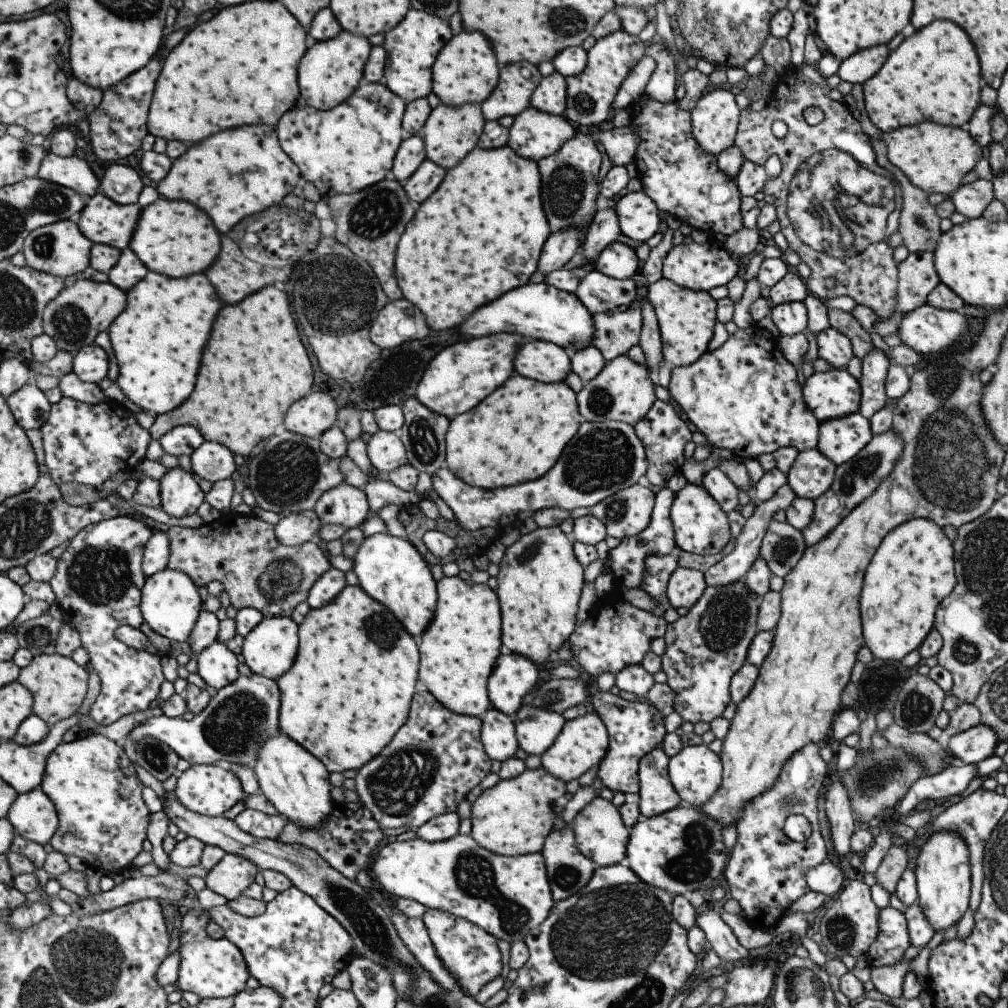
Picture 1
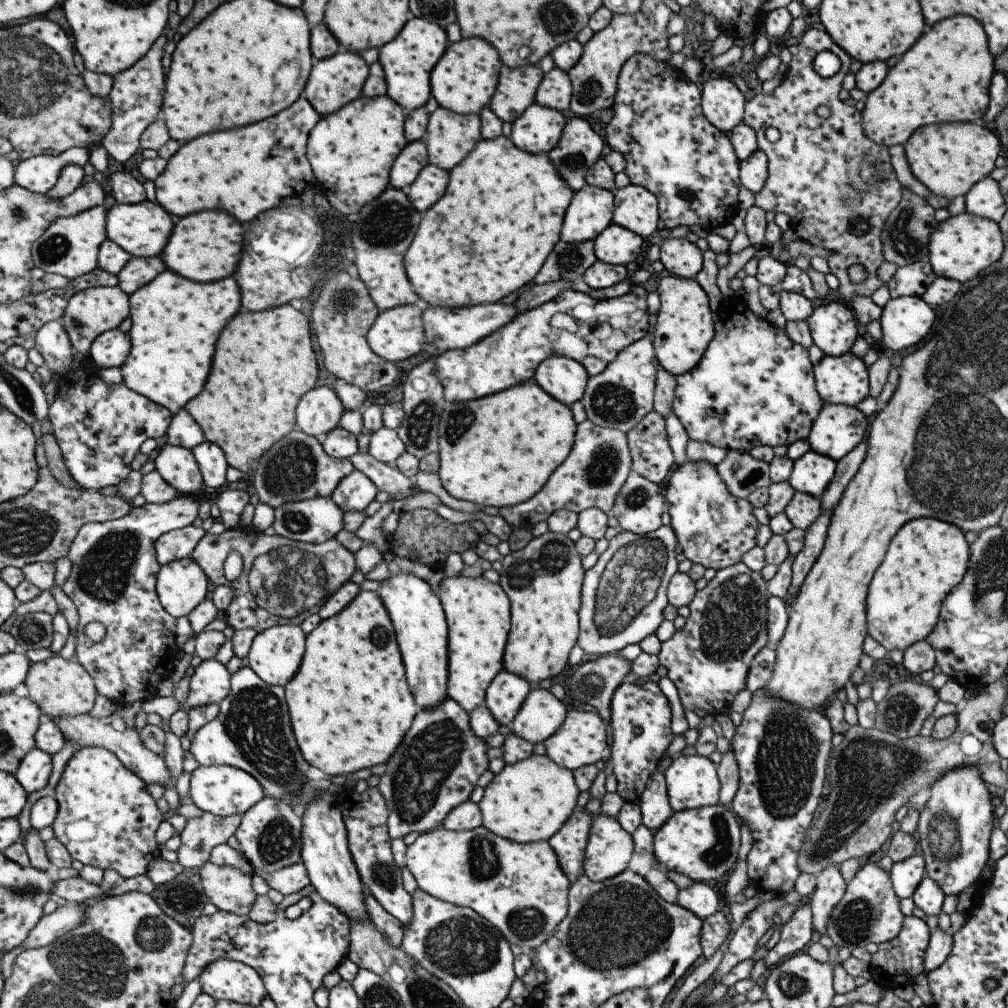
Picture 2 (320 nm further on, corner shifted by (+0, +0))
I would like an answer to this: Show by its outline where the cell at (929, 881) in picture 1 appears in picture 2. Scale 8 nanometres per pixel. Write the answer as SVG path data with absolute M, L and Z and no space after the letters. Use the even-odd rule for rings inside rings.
M961 765L945 771L929 787L930 796L918 811L917 853L924 860L927 875L945 895L958 894L971 884L978 884L979 873L988 858L990 832L995 818L991 796L973 765Z

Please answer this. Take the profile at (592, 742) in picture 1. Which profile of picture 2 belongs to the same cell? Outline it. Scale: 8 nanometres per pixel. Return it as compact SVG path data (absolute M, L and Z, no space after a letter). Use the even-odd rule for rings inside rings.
M574 708L566 712L565 718L557 730L542 743L546 755L554 763L557 763L557 766L574 771L585 765L593 765L597 760L604 758L608 746L605 738L607 738L605 723L598 714L583 711L581 708Z

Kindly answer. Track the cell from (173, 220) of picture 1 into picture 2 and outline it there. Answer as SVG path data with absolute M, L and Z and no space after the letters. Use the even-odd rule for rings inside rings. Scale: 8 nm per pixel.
M206 210L176 218L176 228L161 254L169 269L195 282L212 283L231 277L237 260L241 260L241 226L233 214L222 210Z

